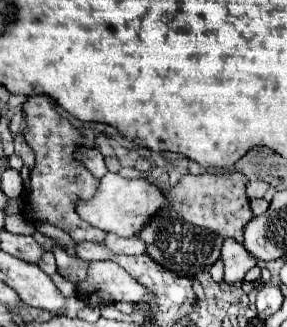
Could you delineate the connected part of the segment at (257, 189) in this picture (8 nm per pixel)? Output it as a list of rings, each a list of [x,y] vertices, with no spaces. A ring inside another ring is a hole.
[[[251,181],[247,183],[247,197],[249,199],[255,199],[255,197],[263,197],[267,193],[269,185],[263,183],[263,181]]]

